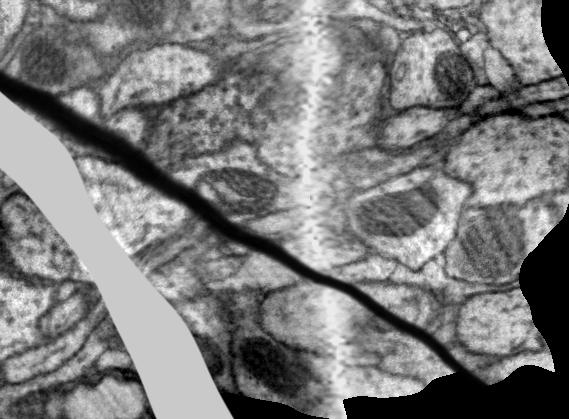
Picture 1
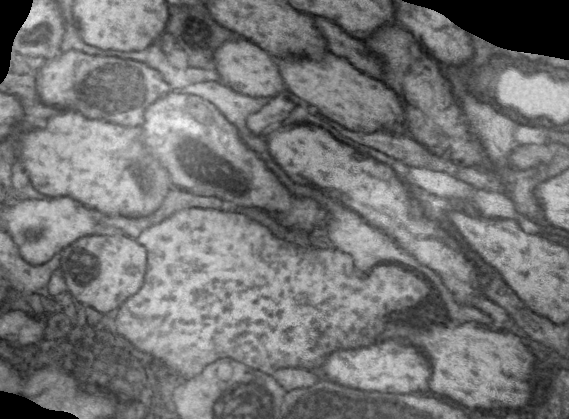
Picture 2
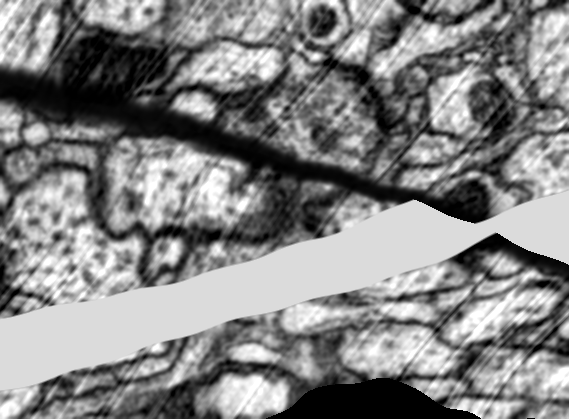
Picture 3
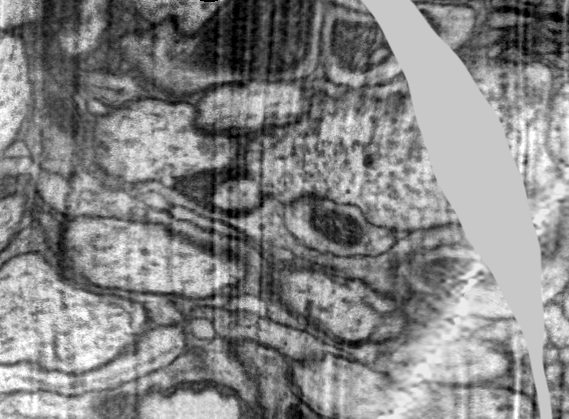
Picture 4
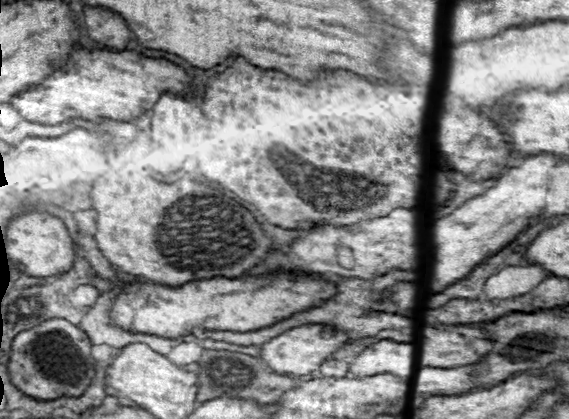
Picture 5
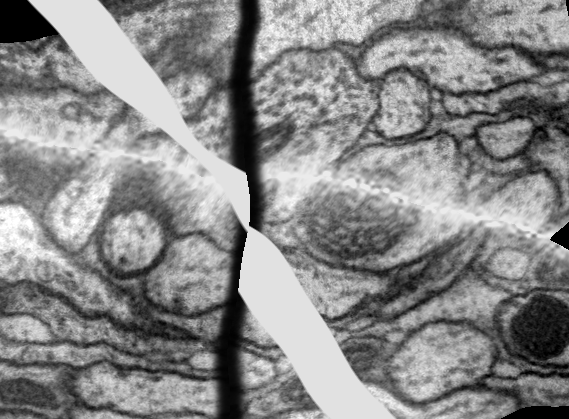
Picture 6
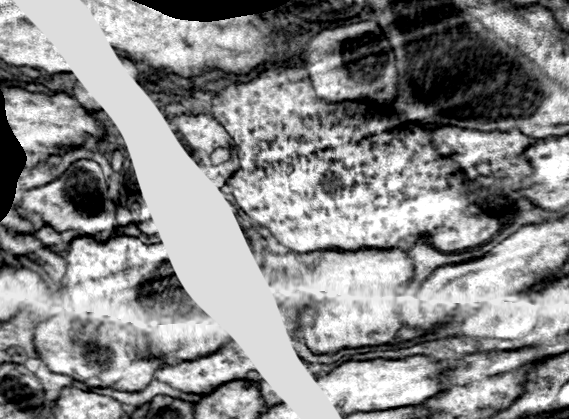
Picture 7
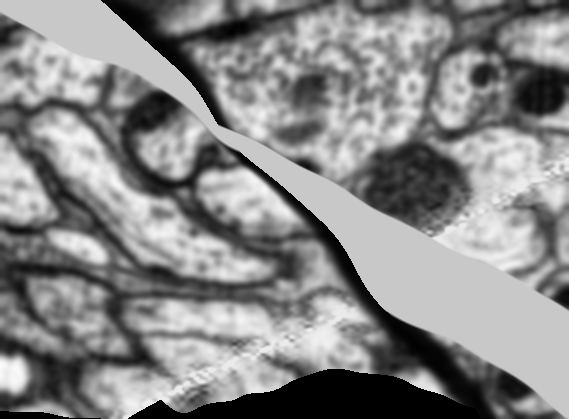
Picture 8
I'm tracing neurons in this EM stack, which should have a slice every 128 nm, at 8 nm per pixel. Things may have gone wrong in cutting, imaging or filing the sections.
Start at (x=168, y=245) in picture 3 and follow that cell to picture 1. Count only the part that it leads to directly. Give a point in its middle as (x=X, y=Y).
(x=63, y=317)

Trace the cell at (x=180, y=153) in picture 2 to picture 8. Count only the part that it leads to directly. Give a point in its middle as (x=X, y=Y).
(x=264, y=203)

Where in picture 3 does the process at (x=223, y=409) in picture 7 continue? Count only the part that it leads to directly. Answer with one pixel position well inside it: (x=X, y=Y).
(x=484, y=320)

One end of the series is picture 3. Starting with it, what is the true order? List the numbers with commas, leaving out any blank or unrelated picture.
3, 1, 4, 2, 7, 8, 5, 6

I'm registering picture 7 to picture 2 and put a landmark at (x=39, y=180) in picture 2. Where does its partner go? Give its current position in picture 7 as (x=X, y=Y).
(x=69, y=249)

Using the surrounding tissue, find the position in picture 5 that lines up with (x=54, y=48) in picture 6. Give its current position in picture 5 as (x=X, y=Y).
(x=468, y=2)

